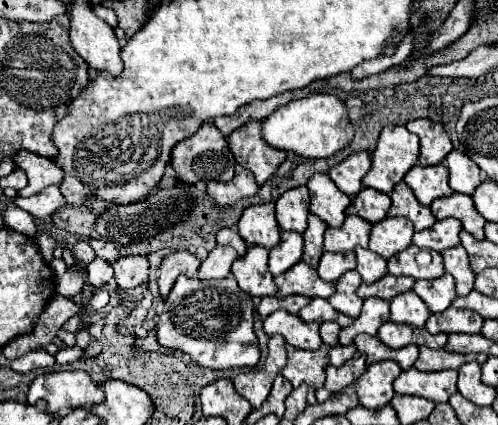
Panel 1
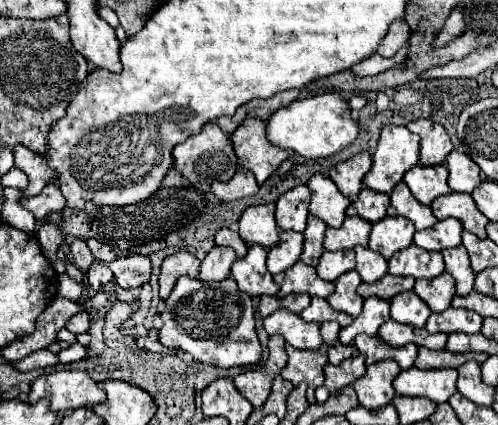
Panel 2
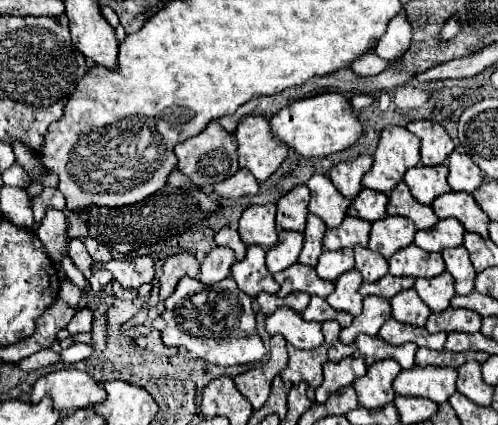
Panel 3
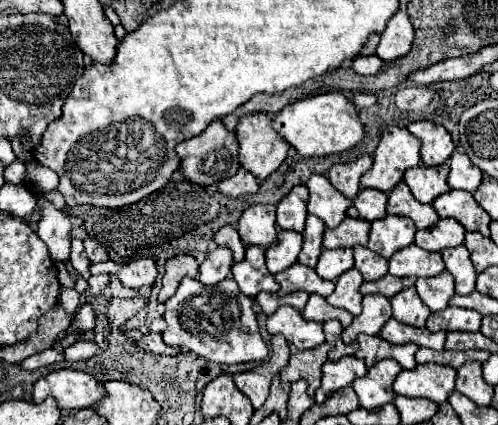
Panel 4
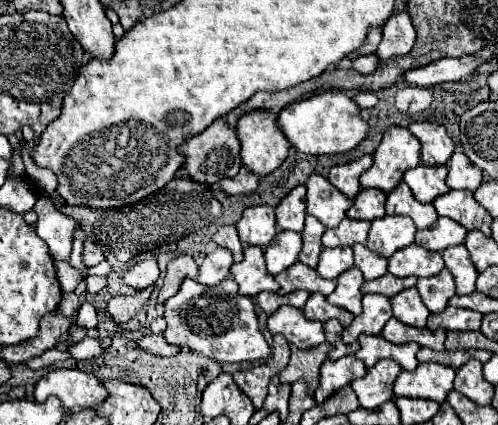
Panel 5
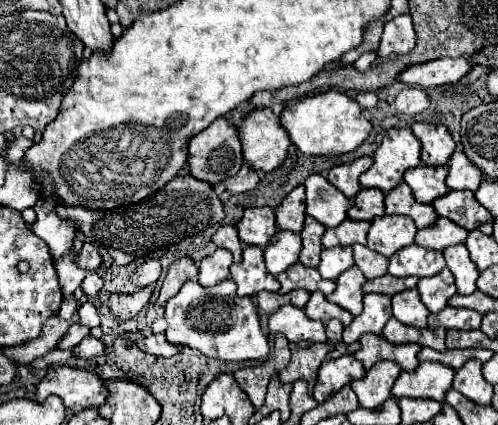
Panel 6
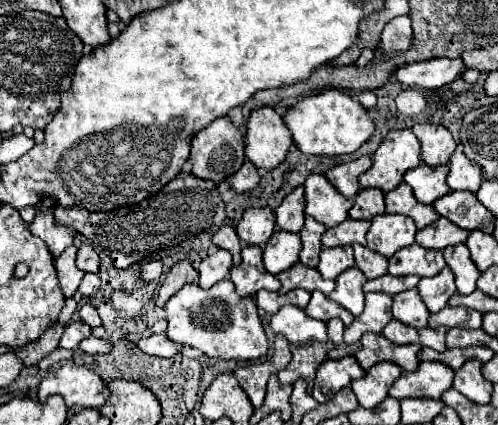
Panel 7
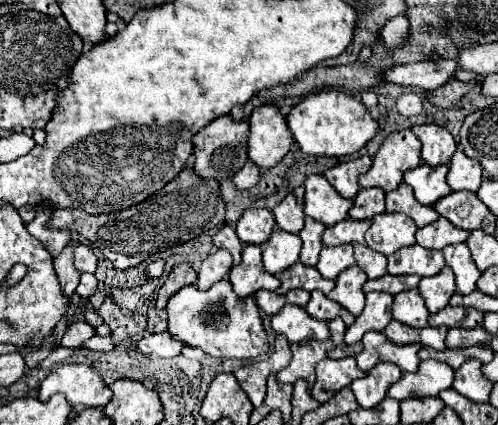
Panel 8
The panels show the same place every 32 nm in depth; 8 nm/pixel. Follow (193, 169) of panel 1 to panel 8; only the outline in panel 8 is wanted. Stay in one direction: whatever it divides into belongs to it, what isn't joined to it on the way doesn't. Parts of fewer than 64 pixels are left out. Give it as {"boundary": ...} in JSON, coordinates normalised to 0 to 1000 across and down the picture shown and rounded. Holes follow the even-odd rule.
{"boundary":[[[442,273],[442,278],[426,282],[426,292],[406,301],[390,320],[390,400],[394,400],[394,409],[406,419],[446,424],[446,419],[462,419],[474,400],[482,400],[490,391],[490,381],[498,376],[498,339],[494,339],[498,311],[502,311],[498,287],[494,282],[474,287],[466,273]]]}

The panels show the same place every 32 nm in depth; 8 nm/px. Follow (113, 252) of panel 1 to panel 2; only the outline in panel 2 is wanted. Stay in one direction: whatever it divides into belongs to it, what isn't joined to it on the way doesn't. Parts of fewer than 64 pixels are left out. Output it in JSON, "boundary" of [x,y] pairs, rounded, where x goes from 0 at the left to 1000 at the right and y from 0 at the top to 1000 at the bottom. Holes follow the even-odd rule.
{"boundary":[[[177,560],[173,574],[177,574],[177,584],[181,584],[181,593],[185,593],[185,602],[189,602],[193,612],[205,612],[205,616],[225,616],[225,612],[233,612],[233,598],[229,598],[229,584],[225,584],[225,579],[205,574],[205,569],[189,565],[189,560]]]}

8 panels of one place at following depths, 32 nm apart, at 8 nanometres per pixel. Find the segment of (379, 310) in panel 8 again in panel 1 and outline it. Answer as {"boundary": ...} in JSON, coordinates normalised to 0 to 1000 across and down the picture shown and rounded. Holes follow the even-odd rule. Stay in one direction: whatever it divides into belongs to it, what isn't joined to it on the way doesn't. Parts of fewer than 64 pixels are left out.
{"boundary":[[[763,701],[731,706],[727,739],[699,767],[683,776],[683,809],[707,809],[719,786],[755,786],[759,772],[783,748],[783,715]]]}

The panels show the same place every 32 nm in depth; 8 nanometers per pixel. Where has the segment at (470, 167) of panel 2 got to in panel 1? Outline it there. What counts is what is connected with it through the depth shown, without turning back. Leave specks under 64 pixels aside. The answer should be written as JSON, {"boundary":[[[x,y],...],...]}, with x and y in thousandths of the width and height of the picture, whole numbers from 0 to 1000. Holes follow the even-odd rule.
{"boundary":[[[908,353],[892,386],[904,400],[900,433],[912,452],[948,456],[956,447],[956,438],[968,428],[964,395],[956,395],[956,386],[948,386],[948,376],[928,358]]]}

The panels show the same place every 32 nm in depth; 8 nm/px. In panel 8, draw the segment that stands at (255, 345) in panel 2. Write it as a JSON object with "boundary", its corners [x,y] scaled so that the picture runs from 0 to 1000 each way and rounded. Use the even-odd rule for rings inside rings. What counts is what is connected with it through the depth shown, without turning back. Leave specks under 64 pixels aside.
{"boundary":[[[446,659],[406,687],[394,673],[369,673],[337,706],[337,781],[378,814],[406,819],[434,842],[498,847],[538,828],[538,795],[526,767],[522,729],[510,696],[478,701],[466,668]]]}

